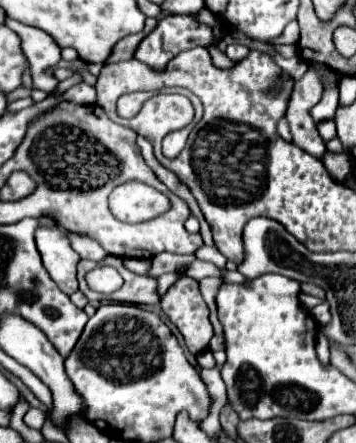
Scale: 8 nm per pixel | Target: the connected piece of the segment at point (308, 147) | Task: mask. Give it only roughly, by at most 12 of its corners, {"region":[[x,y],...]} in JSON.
{"region":[[309,66],[287,108],[293,142],[315,158],[327,148],[309,116],[325,86]]}

